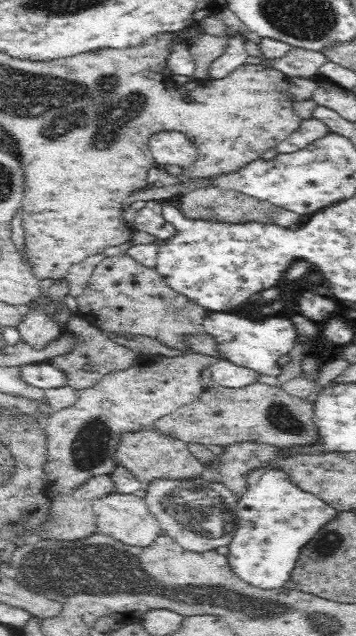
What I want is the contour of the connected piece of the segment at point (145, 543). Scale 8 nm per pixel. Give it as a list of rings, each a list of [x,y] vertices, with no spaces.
[[[114,492],[91,503],[91,511],[95,517],[98,533],[112,537],[120,543],[132,547],[145,548],[154,544],[164,534],[156,518],[149,512],[144,500],[134,494]]]

